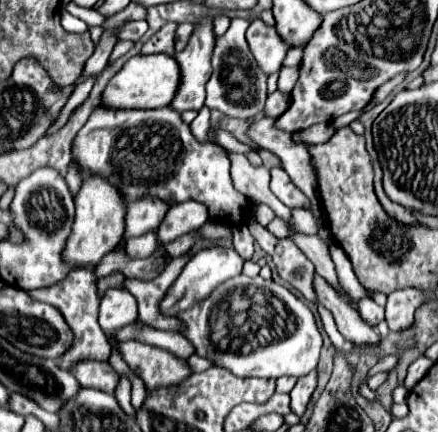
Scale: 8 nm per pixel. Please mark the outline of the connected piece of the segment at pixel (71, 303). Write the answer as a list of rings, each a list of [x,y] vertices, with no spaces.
[[[75,271],[67,283],[59,283],[59,287],[49,287],[47,291],[31,291],[29,293],[33,299],[45,301],[53,307],[59,309],[59,313],[65,317],[67,325],[73,331],[73,343],[67,349],[67,353],[59,359],[59,367],[69,371],[75,363],[93,359],[93,361],[103,361],[109,363],[111,355],[111,345],[103,333],[103,329],[97,323],[97,307],[99,307],[99,297],[97,297],[97,285],[95,285],[95,273],[93,271]]]

